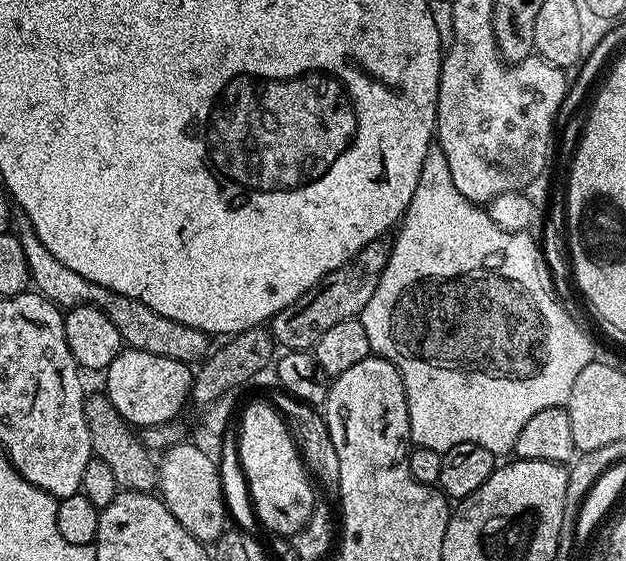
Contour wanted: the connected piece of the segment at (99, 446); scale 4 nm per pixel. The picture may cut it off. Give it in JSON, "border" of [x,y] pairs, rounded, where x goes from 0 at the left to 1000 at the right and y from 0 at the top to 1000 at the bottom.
{"border":[[[171,702],[142,704],[134,715],[134,743],[144,766],[152,818],[169,824],[169,831],[182,838],[182,852],[188,852],[193,872],[206,877],[241,875],[252,859],[244,822],[243,827],[236,822],[235,802],[230,800],[228,788],[217,779],[219,765],[206,756],[195,738],[188,738]]]}

